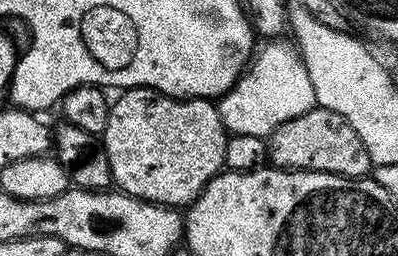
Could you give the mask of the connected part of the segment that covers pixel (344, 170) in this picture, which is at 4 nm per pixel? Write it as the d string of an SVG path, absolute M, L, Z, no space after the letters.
M315 104L304 116L296 116L270 133L268 139L271 167L280 170L315 170L335 174L341 178L365 178L371 173L372 163L368 148L340 112Z

